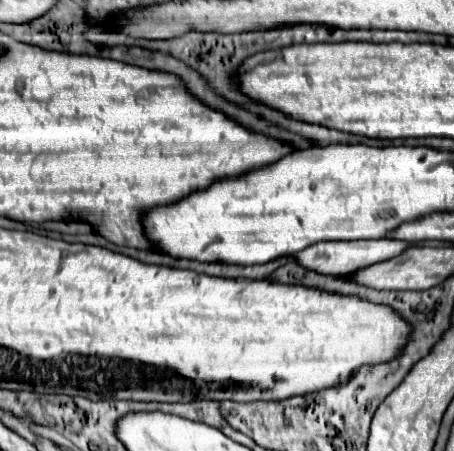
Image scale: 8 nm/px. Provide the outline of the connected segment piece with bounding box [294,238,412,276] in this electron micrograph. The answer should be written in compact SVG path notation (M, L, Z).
M380 238L380 240L356 240L356 242L348 242L348 244L328 242L328 244L312 244L312 248L304 248L304 252L298 252L294 258L296 258L298 264L302 264L304 268L314 270L318 274L346 276L348 272L354 272L356 268L366 268L368 264L376 264L380 260L388 260L392 256L398 256L400 252L404 252L410 246L412 244L408 244L408 242L388 240L388 238Z

